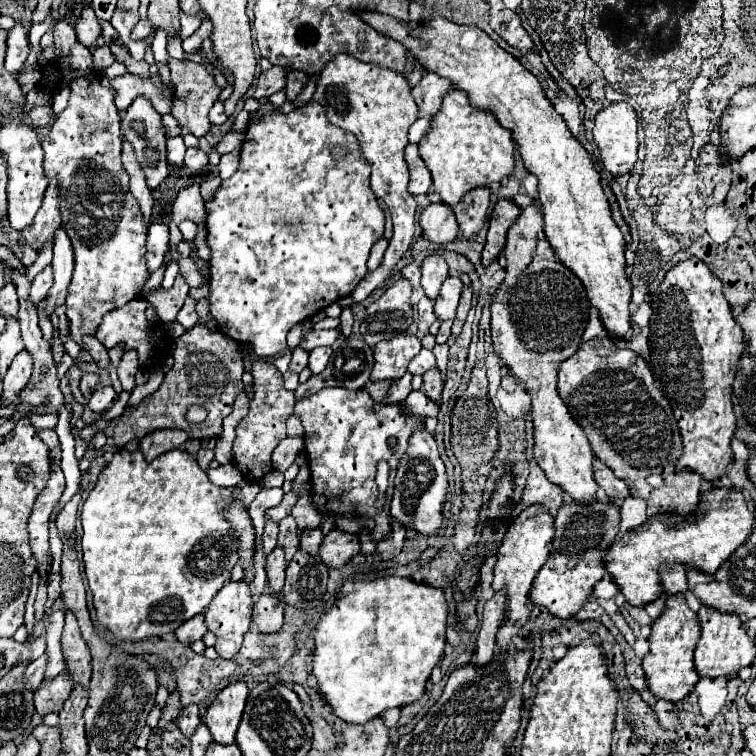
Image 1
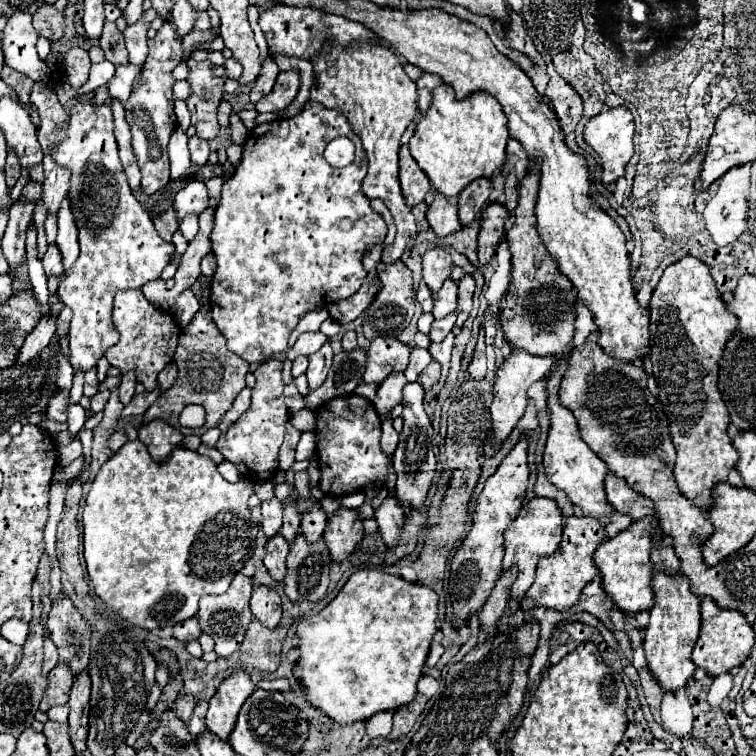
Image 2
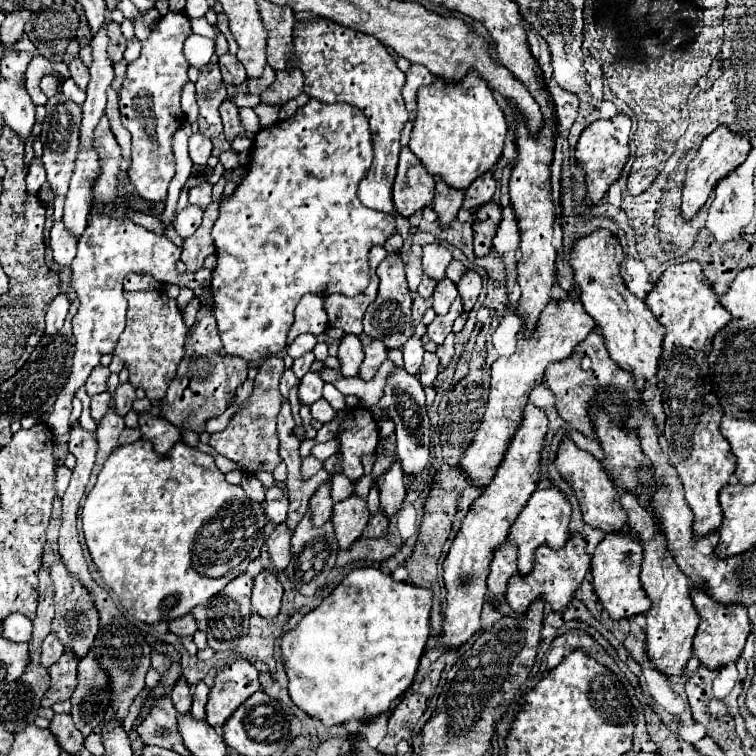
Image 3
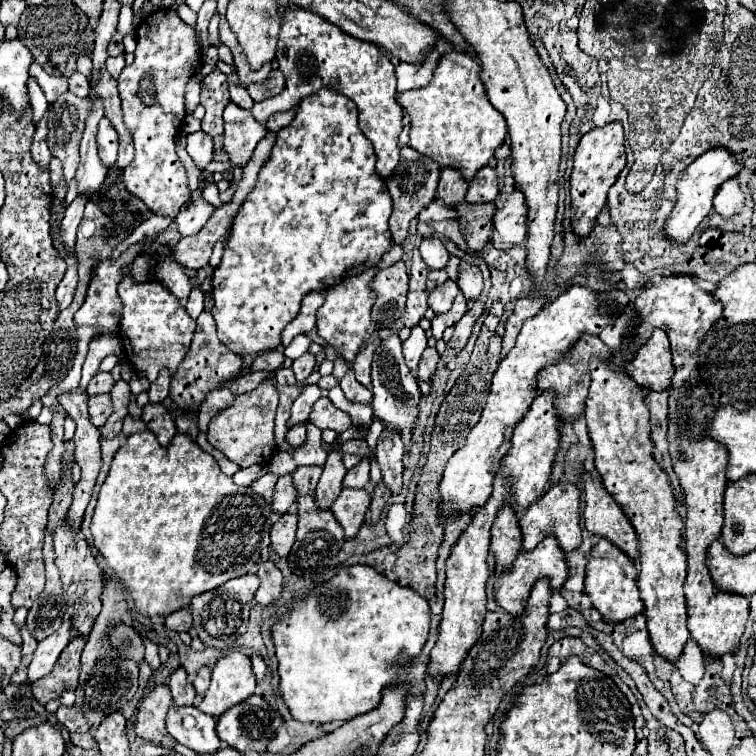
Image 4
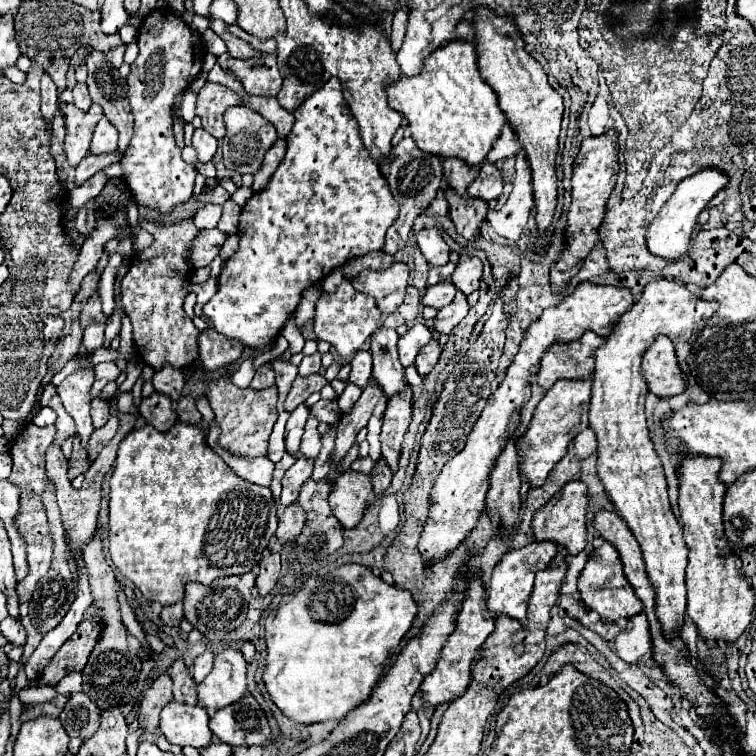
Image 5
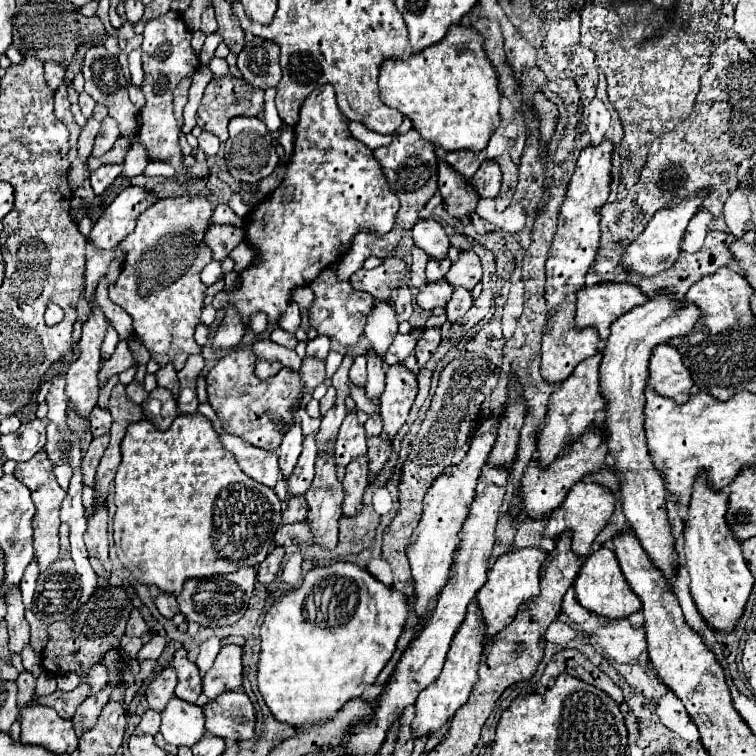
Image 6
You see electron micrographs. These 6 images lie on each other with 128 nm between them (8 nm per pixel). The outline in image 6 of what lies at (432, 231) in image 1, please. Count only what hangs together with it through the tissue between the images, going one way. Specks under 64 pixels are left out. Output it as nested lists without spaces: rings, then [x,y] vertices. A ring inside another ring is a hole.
[[[456,150],[456,152],[448,152],[446,154],[446,162],[460,174],[466,176],[466,180],[470,180],[476,170],[480,168],[480,164],[486,160],[486,150],[482,152],[470,152],[470,150]]]

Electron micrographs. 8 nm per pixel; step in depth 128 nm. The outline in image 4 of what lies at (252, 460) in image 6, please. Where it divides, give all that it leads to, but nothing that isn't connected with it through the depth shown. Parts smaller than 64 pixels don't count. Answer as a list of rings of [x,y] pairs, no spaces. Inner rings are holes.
[[[254,464],[254,466],[250,466],[250,468],[240,468],[232,478],[234,478],[234,482],[236,484],[240,484],[240,486],[252,486],[260,476],[264,476],[268,472],[268,466],[264,464],[264,466],[260,466],[260,464]]]

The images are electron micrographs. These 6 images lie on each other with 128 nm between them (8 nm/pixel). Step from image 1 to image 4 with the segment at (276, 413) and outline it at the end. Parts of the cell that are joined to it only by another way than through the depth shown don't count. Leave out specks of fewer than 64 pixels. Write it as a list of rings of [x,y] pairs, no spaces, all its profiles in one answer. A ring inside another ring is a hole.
[[[264,380],[256,390],[248,394],[240,394],[234,402],[220,410],[208,428],[210,444],[220,450],[228,460],[236,462],[240,468],[252,464],[268,464],[272,454],[276,452],[274,442],[274,414],[278,406],[278,392],[270,380]]]

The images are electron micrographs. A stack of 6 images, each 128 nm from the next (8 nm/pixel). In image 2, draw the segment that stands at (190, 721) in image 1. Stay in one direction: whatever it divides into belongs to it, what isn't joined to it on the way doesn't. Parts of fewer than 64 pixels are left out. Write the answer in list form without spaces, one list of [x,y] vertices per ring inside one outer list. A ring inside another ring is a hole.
[[[182,694],[182,696],[178,696],[176,702],[174,702],[174,712],[180,716],[182,722],[188,722],[194,706],[196,706],[196,696],[192,696],[192,694]]]

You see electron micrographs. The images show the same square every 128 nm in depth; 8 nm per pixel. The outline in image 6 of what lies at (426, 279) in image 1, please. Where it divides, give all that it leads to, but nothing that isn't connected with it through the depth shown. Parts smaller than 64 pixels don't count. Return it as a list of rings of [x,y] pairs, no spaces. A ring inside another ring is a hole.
[[[420,218],[414,226],[412,226],[412,240],[418,248],[422,248],[428,256],[436,256],[436,258],[444,258],[448,254],[448,236],[442,228],[442,224],[434,218]]]

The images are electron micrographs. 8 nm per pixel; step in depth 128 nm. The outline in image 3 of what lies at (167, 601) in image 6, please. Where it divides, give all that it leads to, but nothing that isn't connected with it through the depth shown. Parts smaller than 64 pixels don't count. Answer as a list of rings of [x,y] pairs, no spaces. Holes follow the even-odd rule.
[[[186,614],[186,616],[180,616],[180,618],[174,618],[174,620],[170,620],[168,622],[168,630],[172,632],[172,634],[176,634],[176,636],[192,636],[196,630],[198,630],[198,626],[196,626],[196,620],[194,620],[194,616],[192,614]]]

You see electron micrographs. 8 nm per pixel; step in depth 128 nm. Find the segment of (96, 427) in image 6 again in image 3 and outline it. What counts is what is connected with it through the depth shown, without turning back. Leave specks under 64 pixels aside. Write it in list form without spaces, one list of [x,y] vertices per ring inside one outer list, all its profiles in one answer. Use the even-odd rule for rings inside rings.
[[[102,392],[102,394],[96,394],[92,398],[92,418],[94,422],[98,424],[102,420],[102,416],[112,408],[112,396],[108,392]]]

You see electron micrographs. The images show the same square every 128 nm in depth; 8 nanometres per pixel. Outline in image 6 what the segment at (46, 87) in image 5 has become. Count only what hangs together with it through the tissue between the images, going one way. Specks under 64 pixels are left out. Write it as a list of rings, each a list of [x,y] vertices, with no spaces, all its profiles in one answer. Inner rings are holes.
[[[54,60],[44,62],[44,68],[46,68],[46,80],[48,80],[48,86],[50,86],[52,90],[56,90],[56,88],[62,84],[62,80],[64,80],[66,68],[64,68],[62,64],[54,62]]]

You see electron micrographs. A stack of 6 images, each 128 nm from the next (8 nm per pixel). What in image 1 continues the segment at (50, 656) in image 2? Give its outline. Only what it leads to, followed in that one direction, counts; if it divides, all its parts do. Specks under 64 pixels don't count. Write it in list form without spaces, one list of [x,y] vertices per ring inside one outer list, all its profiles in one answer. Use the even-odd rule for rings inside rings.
[[[42,654],[40,658],[36,658],[28,668],[26,668],[26,686],[36,690],[40,686],[40,682],[44,680],[44,670],[48,664],[48,656]]]

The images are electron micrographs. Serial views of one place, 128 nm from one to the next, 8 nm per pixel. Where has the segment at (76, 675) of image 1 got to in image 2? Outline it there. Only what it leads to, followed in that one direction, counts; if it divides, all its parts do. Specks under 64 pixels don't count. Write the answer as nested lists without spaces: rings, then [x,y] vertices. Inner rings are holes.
[[[60,592],[52,604],[46,620],[48,634],[58,646],[60,662],[68,662],[74,674],[82,672],[90,660],[90,624],[72,604],[72,600]]]

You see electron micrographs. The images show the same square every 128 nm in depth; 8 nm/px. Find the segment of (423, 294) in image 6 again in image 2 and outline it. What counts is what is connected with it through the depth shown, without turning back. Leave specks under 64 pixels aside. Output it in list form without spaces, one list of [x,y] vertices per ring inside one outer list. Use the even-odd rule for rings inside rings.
[[[448,278],[444,282],[444,286],[438,292],[434,292],[434,310],[432,310],[434,318],[444,318],[450,312],[454,312],[456,310],[456,298],[458,298],[458,286],[454,280]]]

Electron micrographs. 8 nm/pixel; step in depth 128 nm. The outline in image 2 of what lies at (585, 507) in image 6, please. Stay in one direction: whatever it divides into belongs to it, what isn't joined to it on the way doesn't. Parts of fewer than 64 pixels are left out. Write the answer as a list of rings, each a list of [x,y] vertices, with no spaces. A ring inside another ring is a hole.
[[[532,498],[522,504],[516,520],[506,528],[506,532],[504,532],[504,568],[510,568],[512,564],[516,564],[520,570],[520,574],[512,586],[512,600],[510,600],[508,614],[518,610],[518,600],[524,598],[522,594],[532,586],[538,560],[542,556],[554,554],[554,550],[558,548],[558,544],[562,540],[562,526],[564,526],[564,516],[554,500]]]

